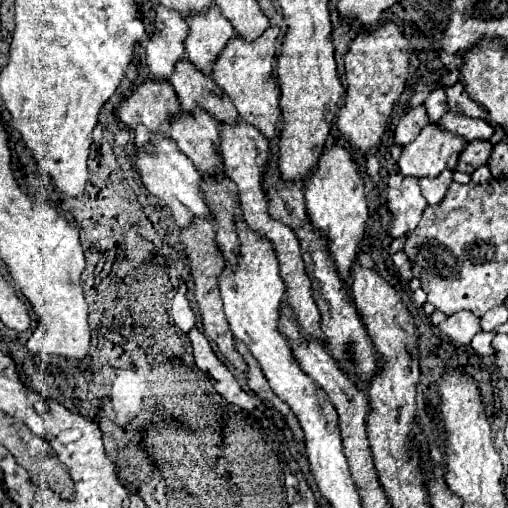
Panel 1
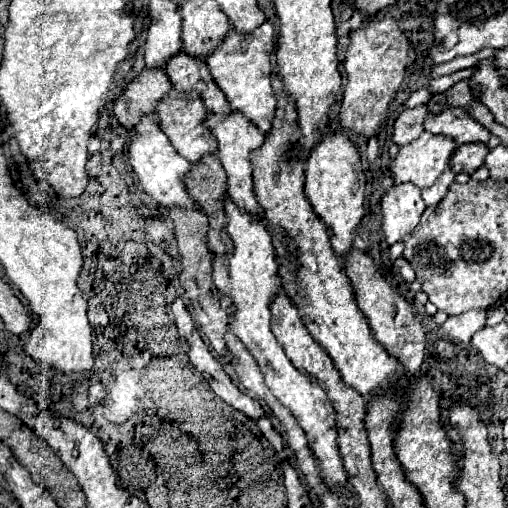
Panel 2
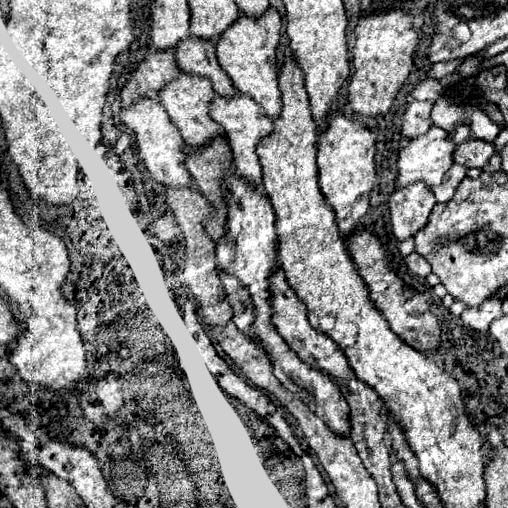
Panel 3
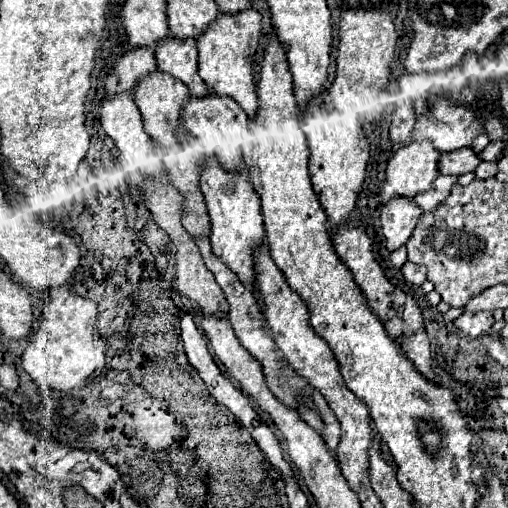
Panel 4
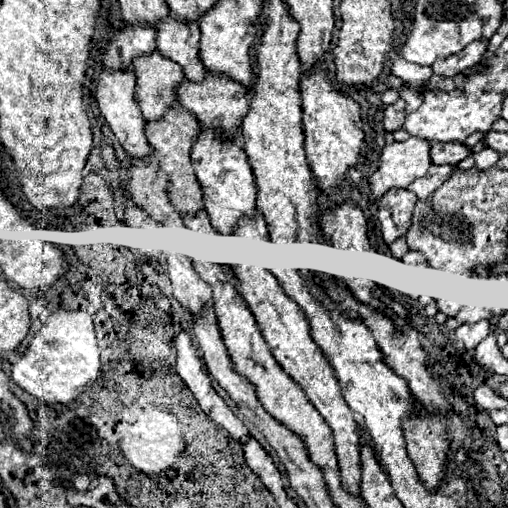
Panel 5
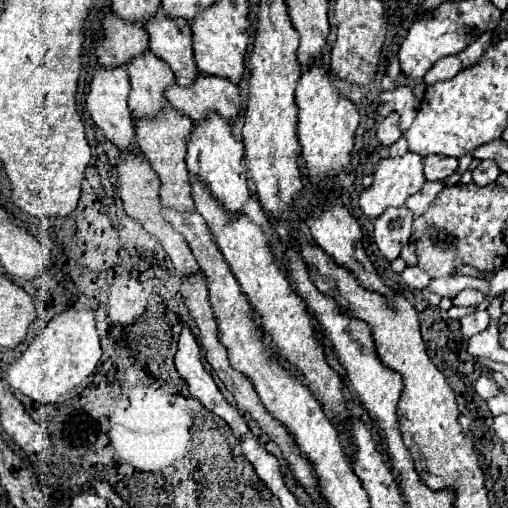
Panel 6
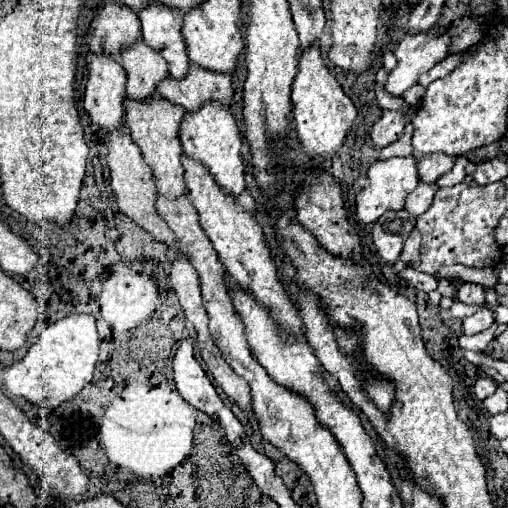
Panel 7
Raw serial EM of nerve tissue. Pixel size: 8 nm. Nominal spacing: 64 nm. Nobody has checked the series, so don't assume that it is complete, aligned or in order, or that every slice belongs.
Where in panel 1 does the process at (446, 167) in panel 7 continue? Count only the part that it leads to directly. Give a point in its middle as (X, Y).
(476, 154)

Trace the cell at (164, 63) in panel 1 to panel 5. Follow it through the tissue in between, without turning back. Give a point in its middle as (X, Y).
(143, 2)

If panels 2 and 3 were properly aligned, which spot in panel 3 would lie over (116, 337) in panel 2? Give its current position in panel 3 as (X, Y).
(106, 343)

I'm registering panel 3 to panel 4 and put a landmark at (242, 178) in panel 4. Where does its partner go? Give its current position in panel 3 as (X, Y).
(252, 171)

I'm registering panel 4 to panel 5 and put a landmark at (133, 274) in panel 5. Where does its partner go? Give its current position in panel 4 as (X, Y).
(138, 264)

